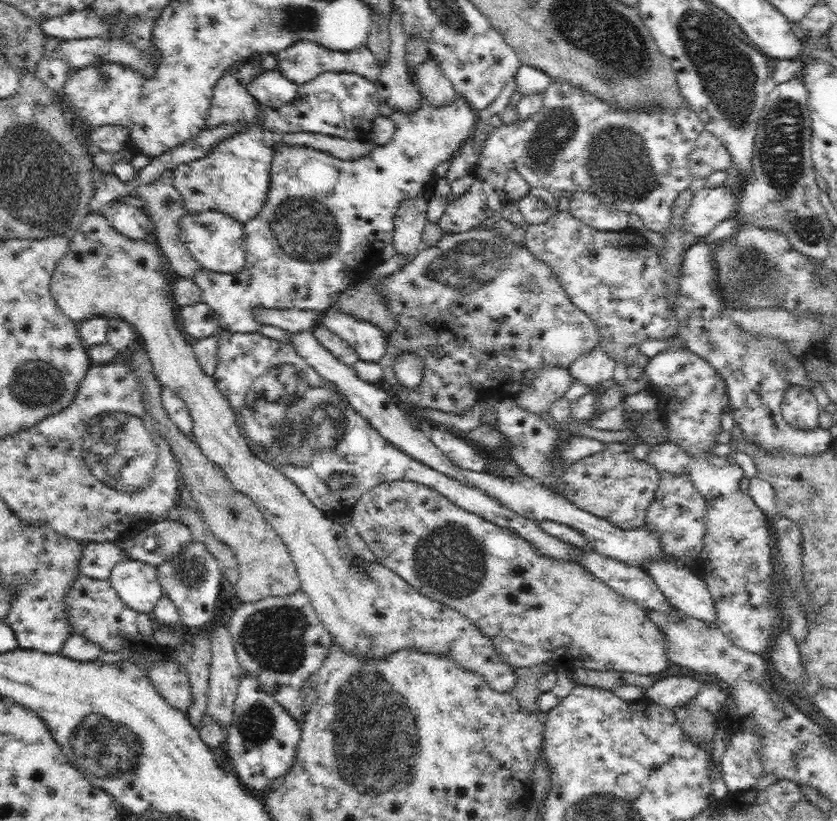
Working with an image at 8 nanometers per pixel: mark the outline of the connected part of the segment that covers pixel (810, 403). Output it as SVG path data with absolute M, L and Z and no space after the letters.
M800 385L788 386L781 404L783 418L798 430L814 430L819 426L818 402L810 388Z

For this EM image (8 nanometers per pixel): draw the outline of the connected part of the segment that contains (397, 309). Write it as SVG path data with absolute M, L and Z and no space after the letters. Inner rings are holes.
M482 226L482 228L472 228L462 233L450 233L442 235L436 246L424 247L414 256L414 260L410 260L410 265L394 272L394 274L384 277L380 284L379 293L383 294L390 312L394 315L396 321L396 330L387 334L387 342L385 346L384 356L379 360L379 365L383 368L382 381L388 382L388 392L396 397L396 401L408 410L427 410L436 409L450 414L466 414L476 402L488 401L496 399L502 401L512 398L518 392L527 389L535 374L542 368L548 365L558 365L569 367L581 354L590 352L596 347L600 347L601 336L595 322L577 306L572 304L566 291L560 285L560 280L556 274L552 273L552 269L547 264L544 264L539 258L536 258L530 250L527 249L525 243L516 243L510 238L504 237L497 227ZM439 346L440 352L432 352L430 348ZM402 352L416 352L422 357L423 362L423 378L420 386L416 386L414 390L406 388L399 380L394 372L396 357Z

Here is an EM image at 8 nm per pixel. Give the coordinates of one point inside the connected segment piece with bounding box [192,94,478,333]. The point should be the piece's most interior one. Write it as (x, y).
(325, 222)

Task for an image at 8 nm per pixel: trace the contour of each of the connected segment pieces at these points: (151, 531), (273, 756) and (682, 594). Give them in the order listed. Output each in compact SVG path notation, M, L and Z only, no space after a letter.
M164 518L152 523L136 536L116 543L126 553L126 558L157 567L166 559L181 553L190 541L192 540L189 526L182 521Z
M243 672L231 726L226 732L225 749L240 783L246 789L264 796L269 792L272 780L284 776L292 768L301 739L301 725L302 722L291 717L272 695L261 689L254 676Z
M650 560L643 570L654 578L658 588L680 615L692 616L692 618L706 623L715 623L717 615L712 595L706 583L691 568L680 567L672 560Z

